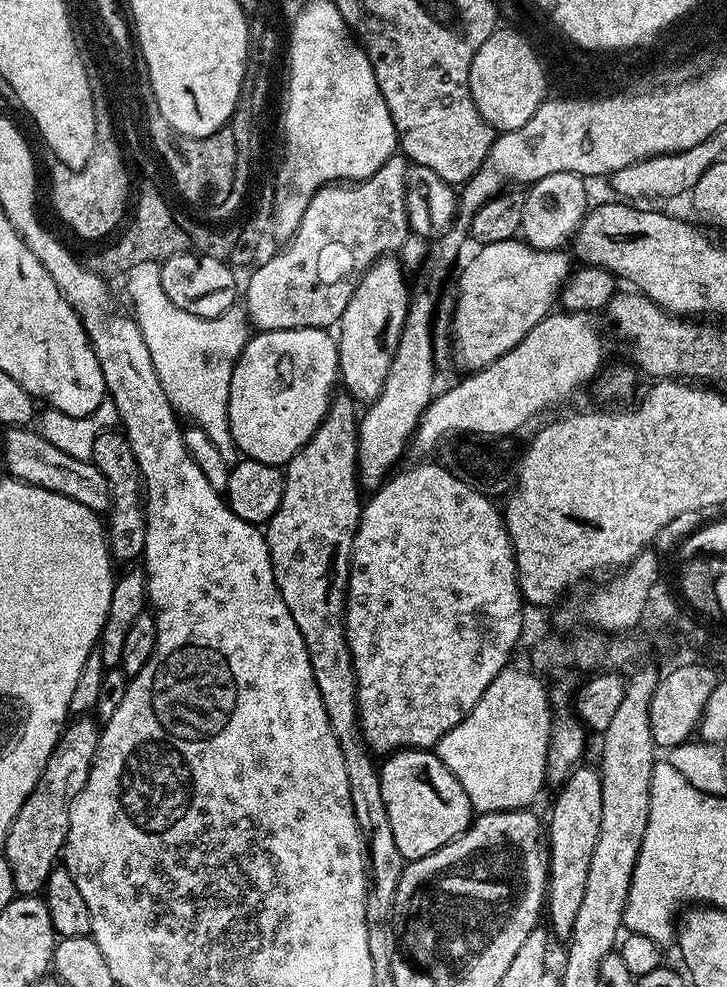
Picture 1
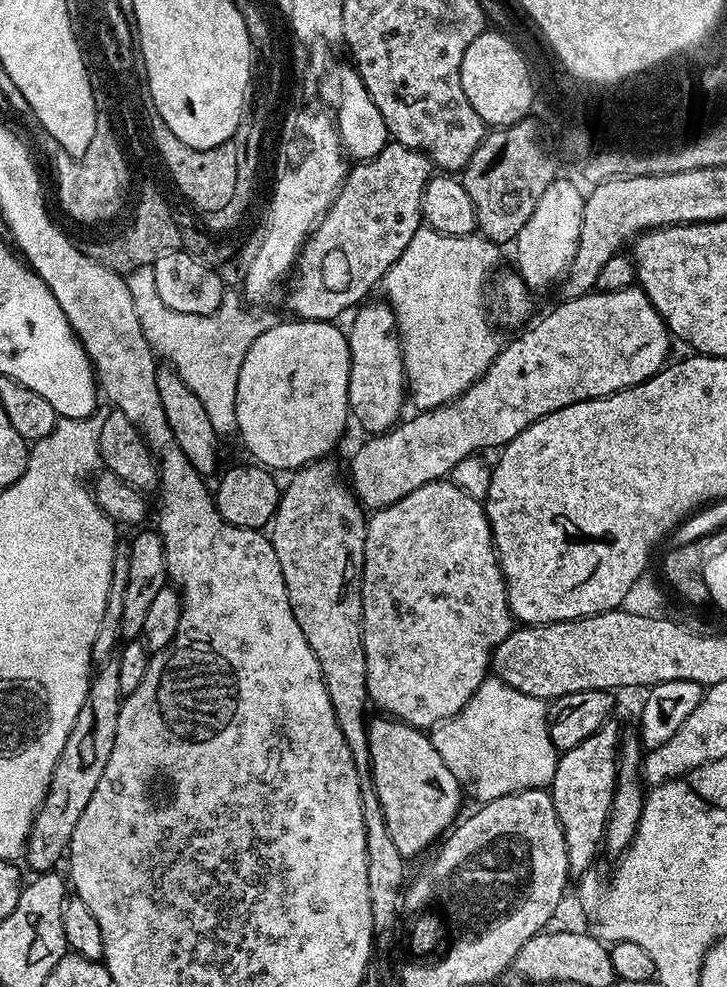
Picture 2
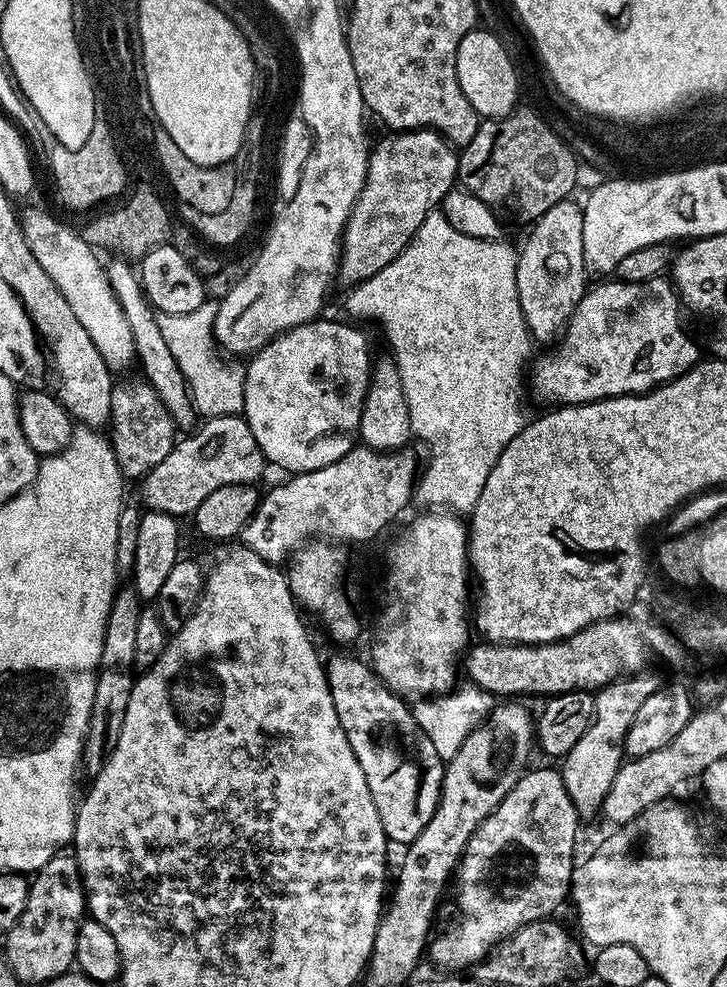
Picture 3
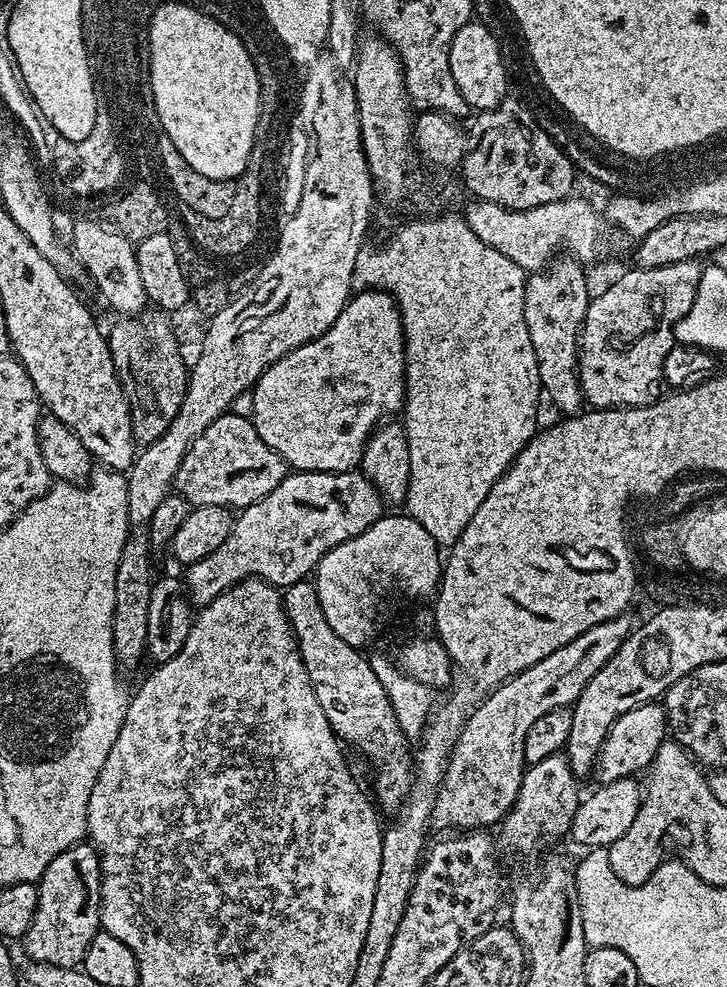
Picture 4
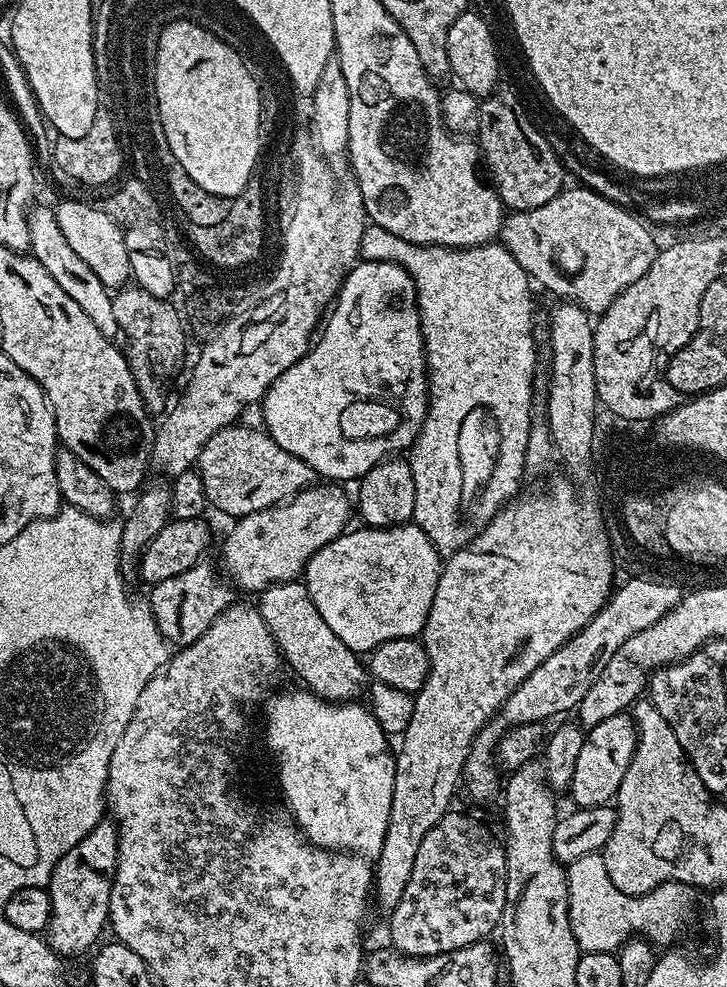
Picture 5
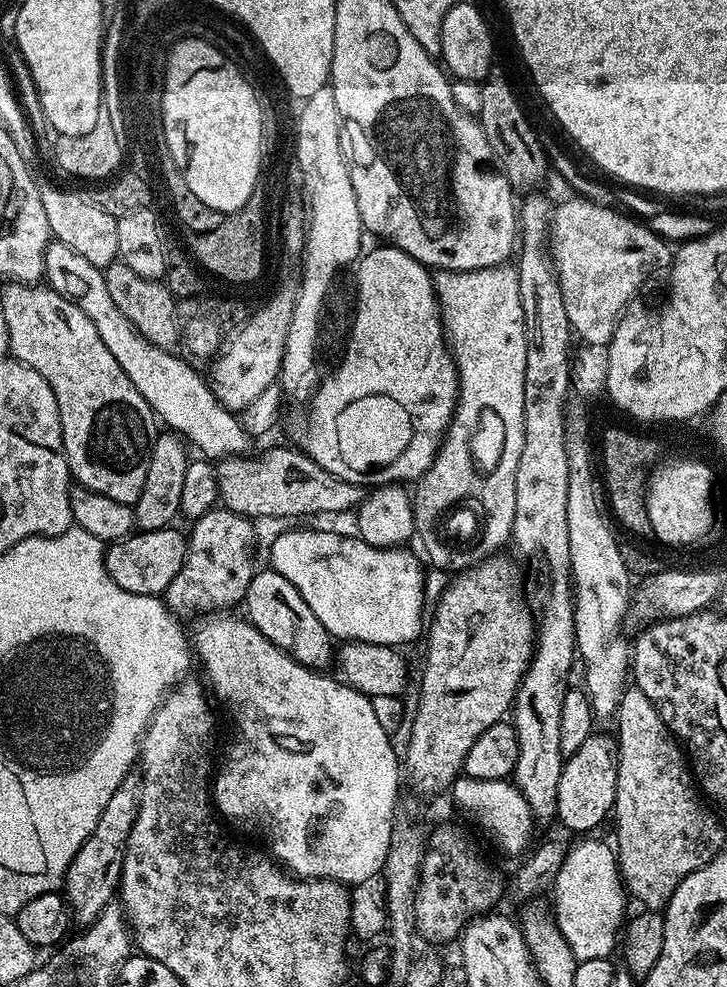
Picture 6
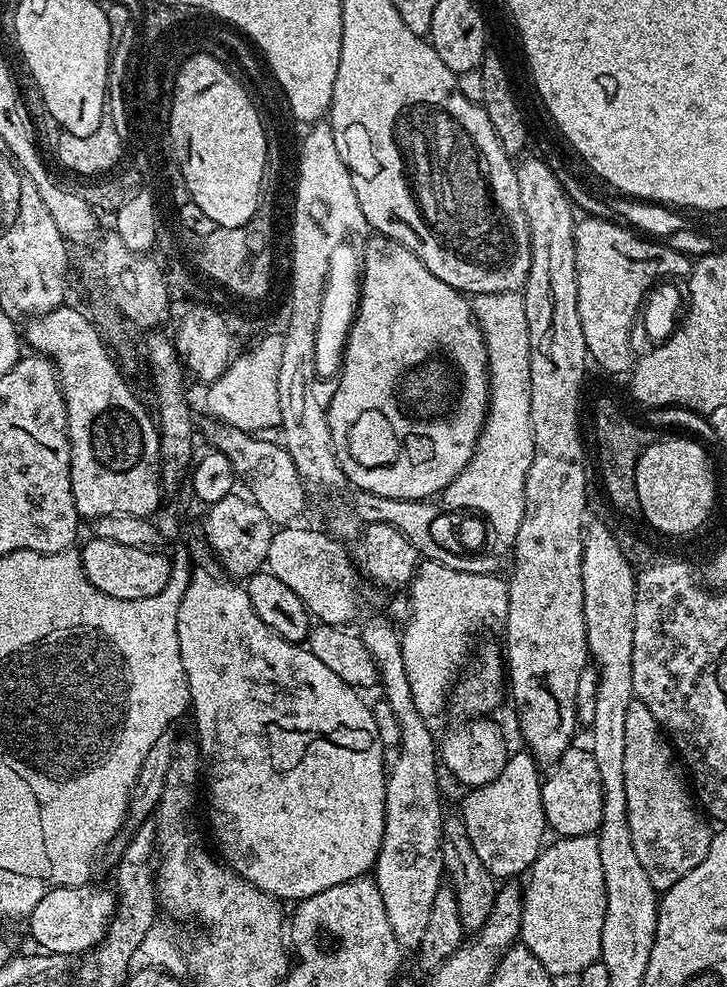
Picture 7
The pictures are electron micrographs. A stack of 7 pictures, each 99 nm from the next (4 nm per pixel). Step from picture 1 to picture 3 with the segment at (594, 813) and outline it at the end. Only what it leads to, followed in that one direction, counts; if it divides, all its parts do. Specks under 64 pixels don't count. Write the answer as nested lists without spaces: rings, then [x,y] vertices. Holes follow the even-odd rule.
[[[645,670],[637,675],[616,680],[592,696],[592,718],[582,736],[562,758],[564,768],[559,769],[566,794],[570,796],[570,802],[581,817],[587,818],[595,812],[597,815],[603,809],[606,790],[610,788],[610,782],[614,782],[614,774],[618,774],[626,756],[626,730],[630,728],[630,722],[634,722],[634,714],[638,714],[642,702],[646,702],[646,698],[650,698],[650,694],[654,694],[661,687],[662,680],[659,680],[652,670]]]

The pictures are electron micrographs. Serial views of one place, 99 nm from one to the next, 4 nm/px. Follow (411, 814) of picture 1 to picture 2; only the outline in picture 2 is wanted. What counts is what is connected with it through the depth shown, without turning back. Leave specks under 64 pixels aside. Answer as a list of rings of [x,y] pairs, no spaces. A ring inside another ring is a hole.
[[[383,714],[377,717],[368,725],[372,781],[378,802],[382,802],[382,814],[386,814],[386,830],[390,830],[394,846],[398,846],[398,854],[412,858],[426,851],[436,839],[439,841],[457,823],[462,785],[450,774],[450,766],[442,762],[442,754],[434,750],[427,731]]]

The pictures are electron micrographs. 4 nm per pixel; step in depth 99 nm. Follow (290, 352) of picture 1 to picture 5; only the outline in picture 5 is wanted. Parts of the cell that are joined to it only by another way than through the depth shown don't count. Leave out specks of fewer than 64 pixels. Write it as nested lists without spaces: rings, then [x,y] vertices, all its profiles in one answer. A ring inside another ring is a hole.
[[[366,260],[363,261],[362,266],[353,267],[345,276],[343,284],[340,285],[334,307],[327,313],[323,328],[318,339],[309,347],[308,353],[298,362],[294,362],[294,366],[290,366],[290,370],[286,370],[281,376],[274,378],[274,382],[266,390],[262,401],[264,428],[271,440],[278,442],[278,446],[282,446],[282,450],[294,454],[294,458],[302,458],[302,462],[306,462],[306,466],[314,469],[317,477],[328,482],[344,482],[340,480],[356,482],[383,460],[395,457],[397,454],[407,453],[411,449],[412,443],[415,442],[416,435],[420,433],[420,427],[428,413],[428,363],[424,357],[424,339],[420,329],[416,287],[410,274],[405,268],[394,262],[382,262],[381,260]]]

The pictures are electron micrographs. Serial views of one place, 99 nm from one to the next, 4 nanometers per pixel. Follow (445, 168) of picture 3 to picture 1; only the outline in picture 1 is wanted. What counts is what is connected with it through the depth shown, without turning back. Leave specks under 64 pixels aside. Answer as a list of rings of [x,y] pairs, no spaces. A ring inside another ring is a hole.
[[[393,154],[377,172],[370,174],[370,178],[325,184],[312,195],[298,230],[281,247],[284,249],[274,253],[265,264],[257,263],[251,269],[253,272],[248,285],[245,288],[243,285],[242,305],[249,325],[256,332],[299,328],[328,330],[339,325],[346,302],[350,302],[350,294],[356,289],[356,281],[362,278],[364,271],[381,256],[399,253],[410,238],[406,214],[406,174],[409,167],[407,156]]]

